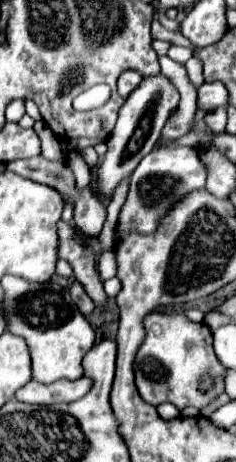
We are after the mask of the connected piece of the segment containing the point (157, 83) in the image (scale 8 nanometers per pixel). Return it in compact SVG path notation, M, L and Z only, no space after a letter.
M163 74L145 76L141 80L141 86L137 86L137 90L133 90L133 94L129 94L129 98L125 100L125 104L119 110L117 124L107 138L107 154L101 160L99 170L97 170L101 194L111 196L115 186L123 178L131 176L131 172L137 168L141 158L153 150L155 142L161 136L161 128L169 120L173 108L177 108L177 102L179 102L179 92L173 86L173 82Z

